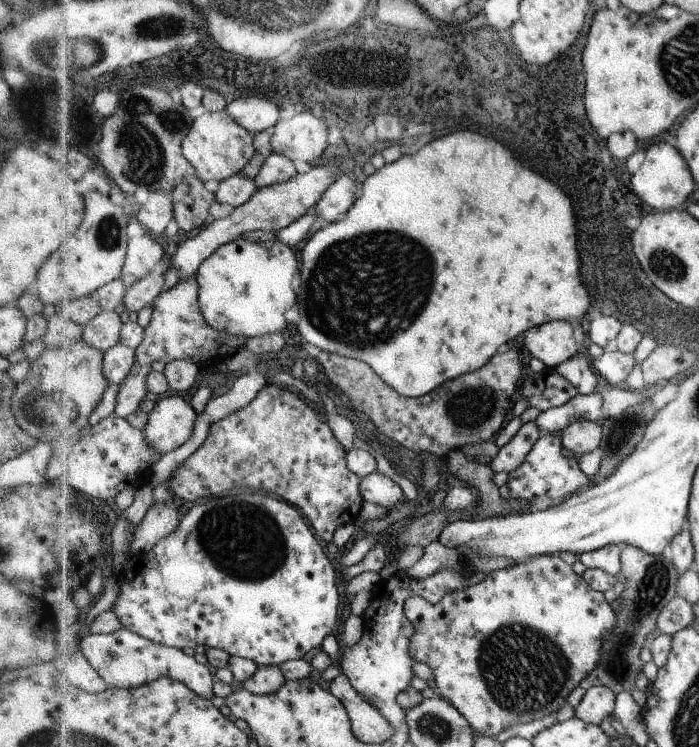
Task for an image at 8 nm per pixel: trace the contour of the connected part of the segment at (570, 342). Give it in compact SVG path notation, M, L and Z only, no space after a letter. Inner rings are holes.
M568 321L544 323L524 334L526 350L542 360L551 371L556 365L571 359L578 352L574 342L574 330Z

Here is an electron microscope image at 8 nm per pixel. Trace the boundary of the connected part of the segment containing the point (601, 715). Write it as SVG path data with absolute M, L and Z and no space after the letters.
M608 686L592 687L574 707L575 716L583 722L600 725L614 713L615 696Z

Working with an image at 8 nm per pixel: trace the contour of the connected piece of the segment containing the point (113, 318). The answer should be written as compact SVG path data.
M103 310L85 326L84 340L104 352L109 351L121 342L124 325L124 316L116 310Z

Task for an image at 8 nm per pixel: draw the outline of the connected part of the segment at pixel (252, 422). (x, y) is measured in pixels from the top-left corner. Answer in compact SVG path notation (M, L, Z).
M266 385L258 398L242 410L227 416L211 426L210 436L204 446L195 452L178 470L172 480L171 493L176 501L196 501L202 498L223 496L241 490L267 491L300 506L308 520L326 542L338 526L355 524L363 507L359 486L361 478L346 468L346 450L334 438L328 424L312 410L308 399L276 385Z

